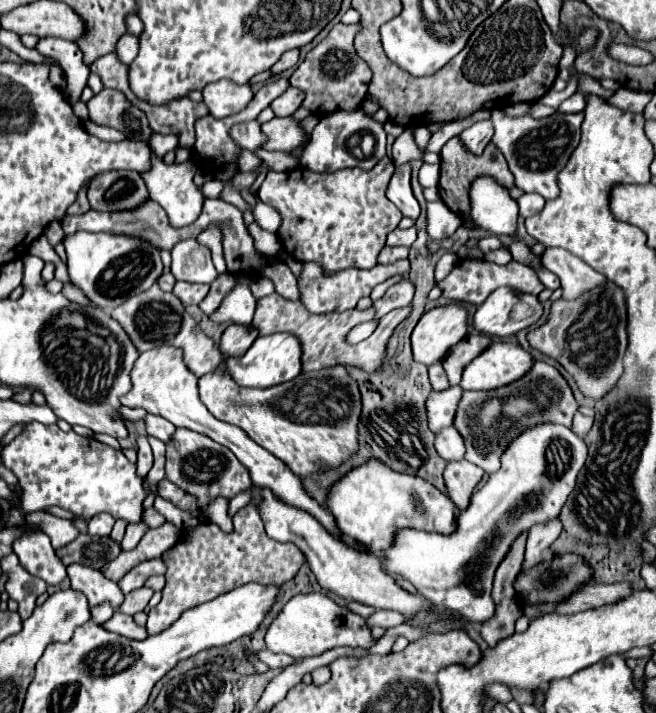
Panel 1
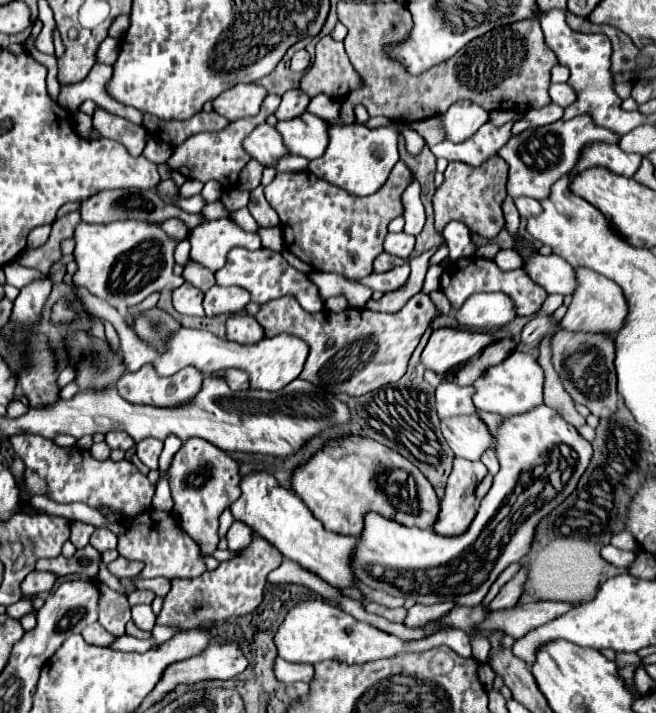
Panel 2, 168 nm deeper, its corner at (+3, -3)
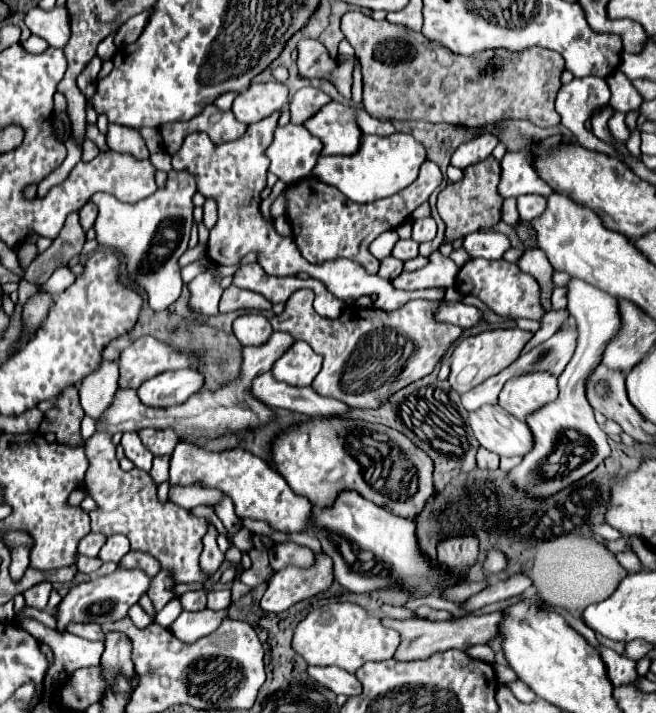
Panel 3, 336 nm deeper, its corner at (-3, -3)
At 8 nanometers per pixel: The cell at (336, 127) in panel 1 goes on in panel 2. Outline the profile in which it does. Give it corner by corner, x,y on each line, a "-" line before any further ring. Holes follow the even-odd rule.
359,123
351,125
333,125
329,129
329,145
319,159
309,161
309,171
341,189
349,195
367,197
377,193
381,183
389,177
389,171
399,161
397,139
399,139
399,123
391,123
387,127
367,129

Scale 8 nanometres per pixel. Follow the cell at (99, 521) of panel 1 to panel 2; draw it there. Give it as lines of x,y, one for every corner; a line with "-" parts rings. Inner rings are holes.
95,529
95,533
91,535
91,545
97,551
107,551
107,549
117,549
117,535
111,533
109,529

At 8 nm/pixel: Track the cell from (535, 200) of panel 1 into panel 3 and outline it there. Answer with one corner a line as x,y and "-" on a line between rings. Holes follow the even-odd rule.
523,195
517,199
517,207
519,207
519,215
523,221
533,221
545,211
547,199
541,195

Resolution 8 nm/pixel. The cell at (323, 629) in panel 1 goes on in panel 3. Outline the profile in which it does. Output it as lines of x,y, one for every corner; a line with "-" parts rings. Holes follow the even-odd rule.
329,603
329,617
327,605
311,611
295,627
291,645
295,653
307,661
307,665
335,665
355,673
367,661
391,659
399,647
399,633
383,627
377,615
367,613
355,603

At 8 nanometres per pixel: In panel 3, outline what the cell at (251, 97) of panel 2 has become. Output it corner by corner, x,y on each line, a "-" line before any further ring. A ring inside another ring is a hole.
279,81
253,83
249,89
235,97
231,111
241,123
257,123
259,119
265,119
273,111
281,109
287,97
287,87

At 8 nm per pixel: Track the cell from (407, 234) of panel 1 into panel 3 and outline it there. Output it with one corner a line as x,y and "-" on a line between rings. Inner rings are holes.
399,239
393,247
393,257
401,259
401,261
413,259
413,257
417,257
417,247
419,247
419,243
415,243
413,239

